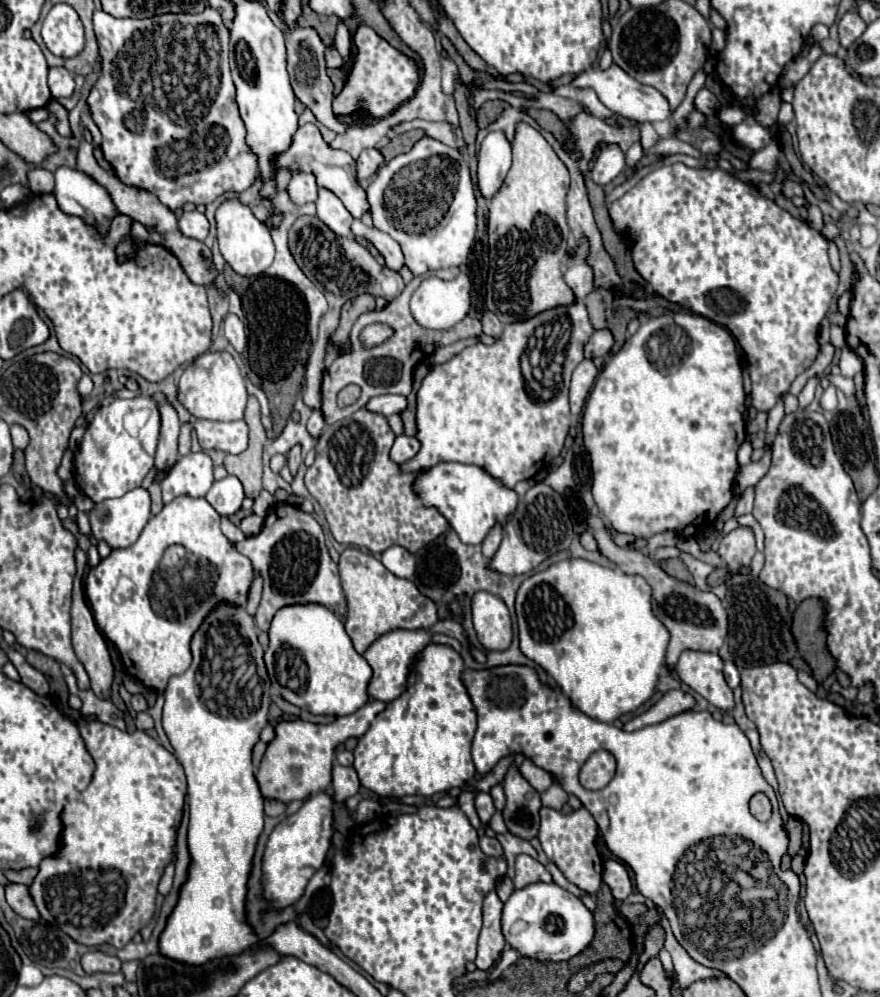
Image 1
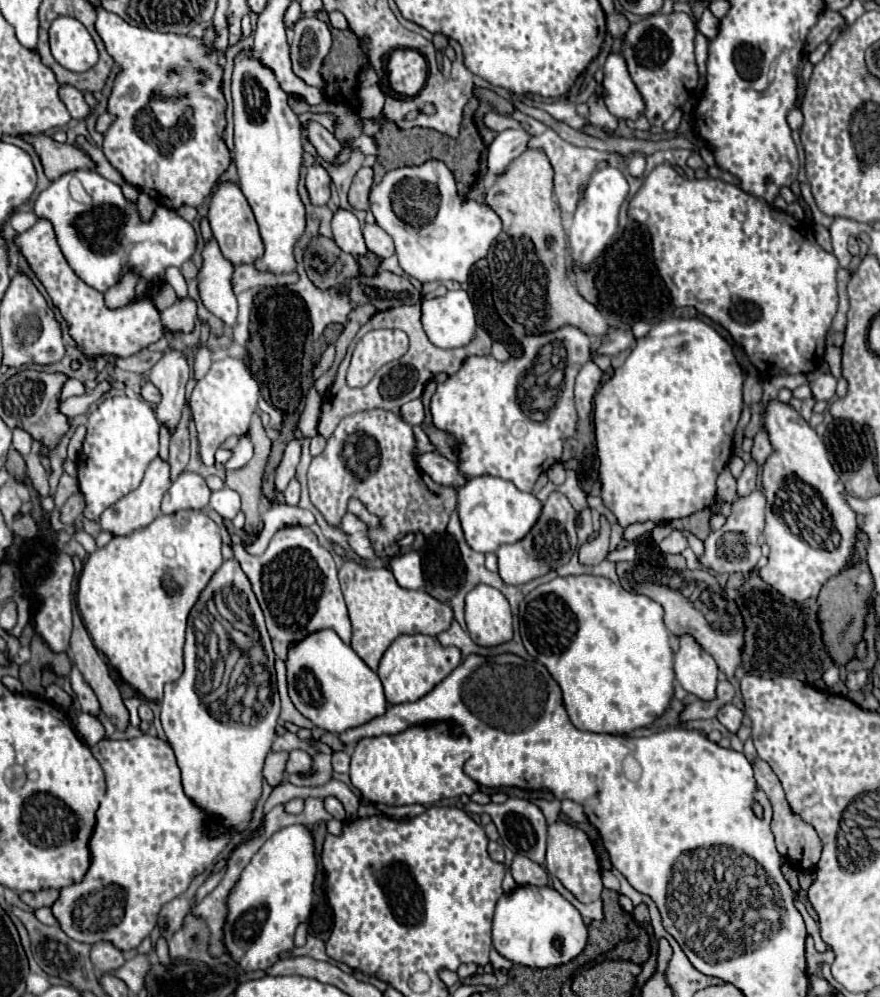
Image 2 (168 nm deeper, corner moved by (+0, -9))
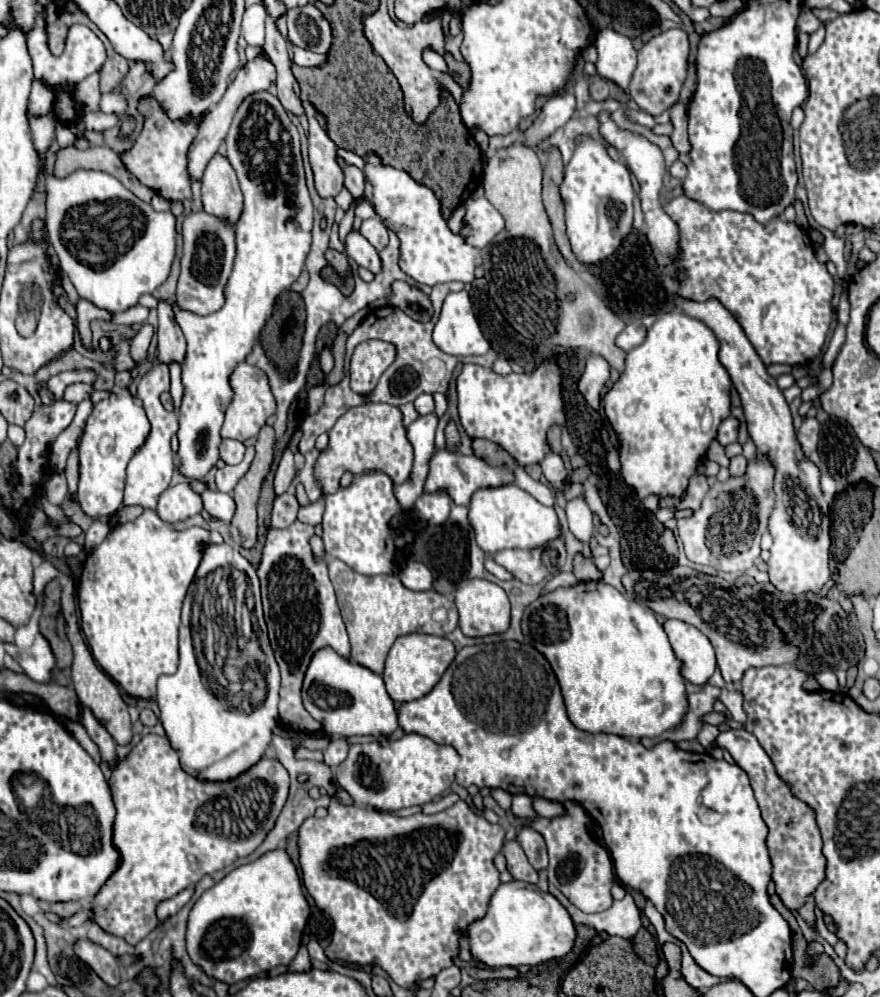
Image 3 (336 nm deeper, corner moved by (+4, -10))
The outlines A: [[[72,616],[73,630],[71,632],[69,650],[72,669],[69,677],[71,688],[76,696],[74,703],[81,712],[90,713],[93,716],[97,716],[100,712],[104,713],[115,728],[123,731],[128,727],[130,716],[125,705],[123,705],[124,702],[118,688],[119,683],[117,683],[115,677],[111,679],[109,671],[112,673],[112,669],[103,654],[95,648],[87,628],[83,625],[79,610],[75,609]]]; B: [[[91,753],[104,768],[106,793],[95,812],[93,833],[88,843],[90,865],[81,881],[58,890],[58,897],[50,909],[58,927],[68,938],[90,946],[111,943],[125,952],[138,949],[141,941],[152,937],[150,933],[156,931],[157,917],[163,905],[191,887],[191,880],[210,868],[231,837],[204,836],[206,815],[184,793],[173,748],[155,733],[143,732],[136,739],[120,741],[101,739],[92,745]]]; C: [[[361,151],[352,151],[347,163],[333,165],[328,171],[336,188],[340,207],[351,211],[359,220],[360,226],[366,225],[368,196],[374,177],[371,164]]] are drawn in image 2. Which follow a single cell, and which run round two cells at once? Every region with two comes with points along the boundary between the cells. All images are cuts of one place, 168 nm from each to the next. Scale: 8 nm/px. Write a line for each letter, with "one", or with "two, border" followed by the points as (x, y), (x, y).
A: two, border (72, 662), (93, 691), (98, 700), (100, 711)
B: one
C: two, border (366, 164), (354, 174), (347, 194), (347, 199), (354, 206), (365, 210)

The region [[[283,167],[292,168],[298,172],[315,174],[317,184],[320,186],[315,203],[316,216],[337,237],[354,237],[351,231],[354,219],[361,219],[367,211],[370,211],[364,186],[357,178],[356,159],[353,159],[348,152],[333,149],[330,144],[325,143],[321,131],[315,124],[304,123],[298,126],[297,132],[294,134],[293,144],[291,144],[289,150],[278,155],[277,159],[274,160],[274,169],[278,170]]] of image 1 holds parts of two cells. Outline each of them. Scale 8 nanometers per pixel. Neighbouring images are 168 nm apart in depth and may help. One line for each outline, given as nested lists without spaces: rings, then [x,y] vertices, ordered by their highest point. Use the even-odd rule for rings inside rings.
[[[304,123],[298,126],[289,150],[278,155],[274,160],[274,169],[278,170],[283,167],[315,174],[318,186],[331,190],[343,202],[353,219],[361,219],[367,211],[370,211],[364,186],[357,178],[356,159],[353,159],[348,152],[333,149],[330,144],[325,143],[321,131],[315,124]]]
[[[320,187],[315,206],[317,209],[316,216],[318,216],[319,220],[324,222],[337,237],[354,237],[351,231],[351,226],[354,221],[353,216],[331,190]]]

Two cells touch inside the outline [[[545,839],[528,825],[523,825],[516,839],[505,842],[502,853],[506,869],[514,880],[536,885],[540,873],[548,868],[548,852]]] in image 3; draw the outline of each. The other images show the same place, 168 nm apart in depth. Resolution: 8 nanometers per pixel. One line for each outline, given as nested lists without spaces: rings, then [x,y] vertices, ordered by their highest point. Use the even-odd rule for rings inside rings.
[[[525,824],[516,834],[516,839],[523,847],[531,866],[540,873],[545,872],[546,868],[548,868],[548,852],[547,848],[545,848],[546,843],[543,836]]]
[[[517,839],[505,842],[502,853],[505,855],[506,869],[514,880],[520,880],[532,885],[537,884],[540,872],[531,866],[523,847]]]

